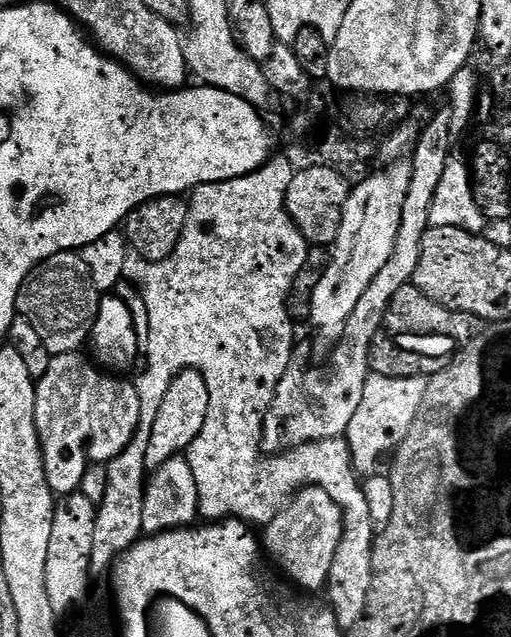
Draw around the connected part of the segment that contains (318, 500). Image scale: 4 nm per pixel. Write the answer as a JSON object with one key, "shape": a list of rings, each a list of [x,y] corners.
{"shape":[[[320,486],[299,491],[261,534],[261,546],[273,561],[292,578],[300,591],[322,591],[331,579],[333,560],[343,539],[343,510]]]}

